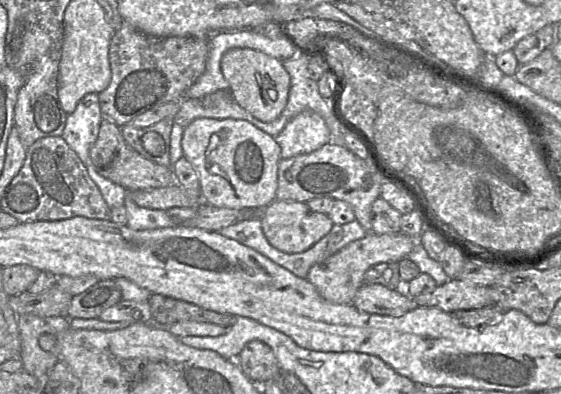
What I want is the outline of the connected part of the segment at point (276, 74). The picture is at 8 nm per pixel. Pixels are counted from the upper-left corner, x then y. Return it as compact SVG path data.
M232 48L221 59L221 71L229 83L229 93L238 105L256 119L271 122L284 110L290 89L290 76L282 61L250 48Z

